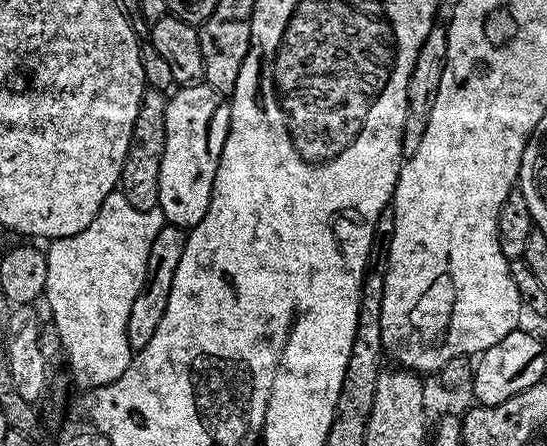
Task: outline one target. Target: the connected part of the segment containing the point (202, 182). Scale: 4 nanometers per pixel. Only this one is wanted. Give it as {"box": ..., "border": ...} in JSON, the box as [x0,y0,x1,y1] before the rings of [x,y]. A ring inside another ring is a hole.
{"box":[158,82,232,229],"border":[[[203,82],[181,86],[168,99],[166,149],[162,153],[162,169],[158,177],[158,193],[160,194],[158,206],[171,226],[191,229],[198,225],[198,221],[202,221],[202,217],[206,217],[206,209],[210,205],[210,197],[214,189],[214,173],[218,173],[218,161],[222,157],[222,145],[226,145],[226,133],[231,116],[232,108],[229,100]]]}

